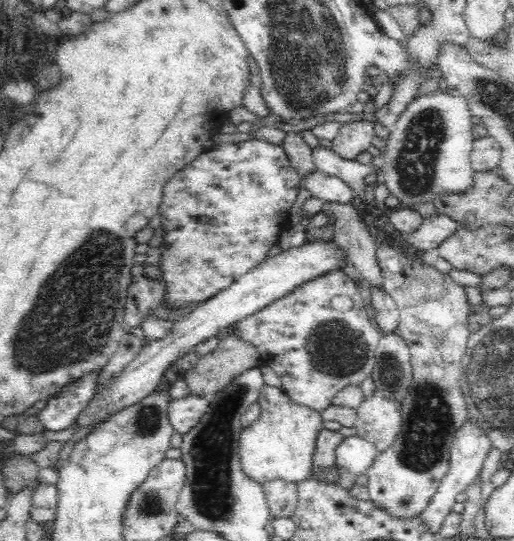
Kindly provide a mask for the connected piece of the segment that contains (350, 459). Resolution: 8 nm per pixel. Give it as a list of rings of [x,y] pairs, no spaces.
[[[357,435],[343,437],[336,448],[337,484],[352,489],[355,479],[373,466],[377,455],[375,445],[364,438]]]

